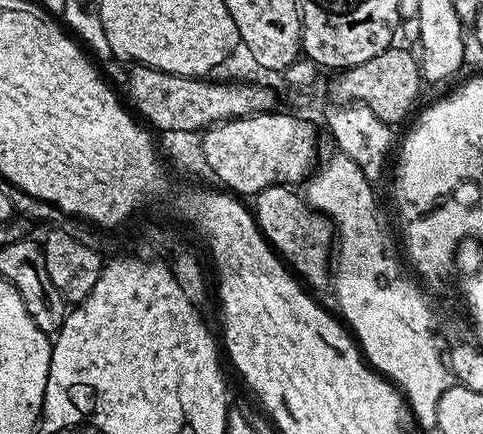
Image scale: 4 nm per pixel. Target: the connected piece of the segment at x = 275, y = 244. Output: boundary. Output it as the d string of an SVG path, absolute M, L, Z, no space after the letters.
M288 185L259 191L254 196L256 223L272 250L309 288L327 288L334 267L334 224L331 219L313 211L297 192L296 196L292 191L295 190Z

